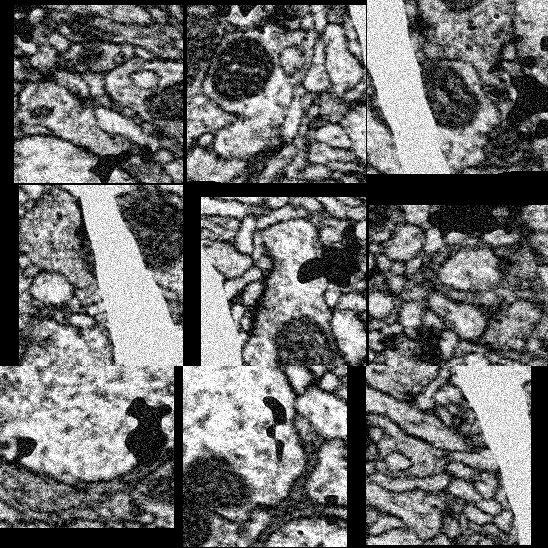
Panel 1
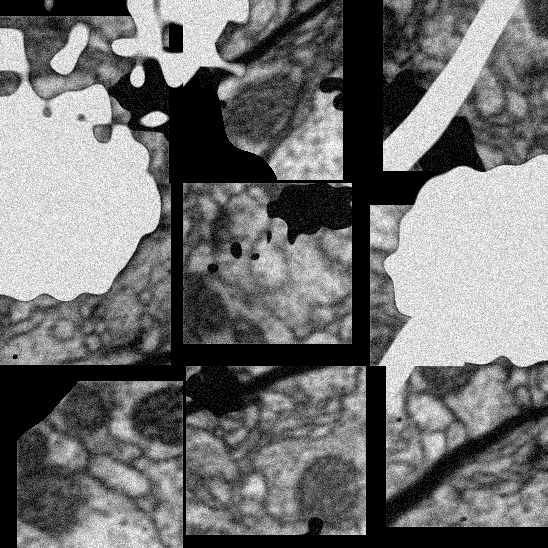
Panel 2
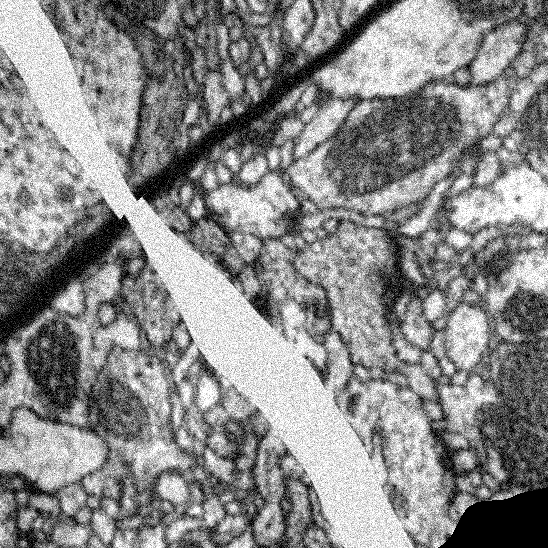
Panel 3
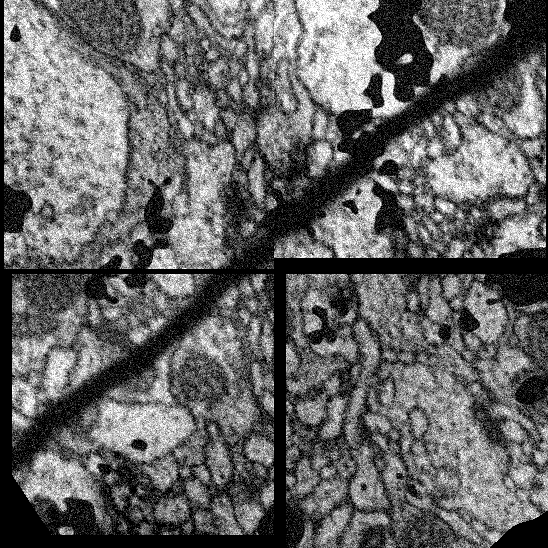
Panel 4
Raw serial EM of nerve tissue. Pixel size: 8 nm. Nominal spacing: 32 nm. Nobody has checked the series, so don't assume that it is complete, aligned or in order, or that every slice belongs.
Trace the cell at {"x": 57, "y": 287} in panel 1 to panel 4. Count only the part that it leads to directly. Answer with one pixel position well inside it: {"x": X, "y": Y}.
{"x": 258, "y": 449}

